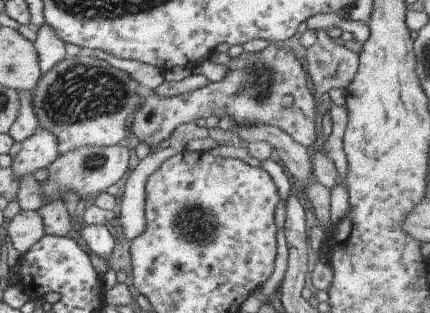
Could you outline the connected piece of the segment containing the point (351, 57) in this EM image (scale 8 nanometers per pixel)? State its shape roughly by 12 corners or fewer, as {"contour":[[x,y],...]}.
{"contour":[[316,32],[305,48],[306,76],[314,102],[345,89],[358,55]]}

